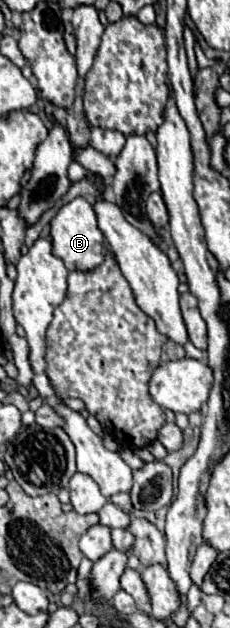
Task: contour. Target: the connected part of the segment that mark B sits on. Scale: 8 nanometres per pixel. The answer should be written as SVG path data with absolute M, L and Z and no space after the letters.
M75 198L57 212L57 216L51 220L51 240L53 240L53 254L61 258L65 262L65 268L71 272L73 270L91 272L103 262L107 254L105 236L97 226L97 214L85 198Z

